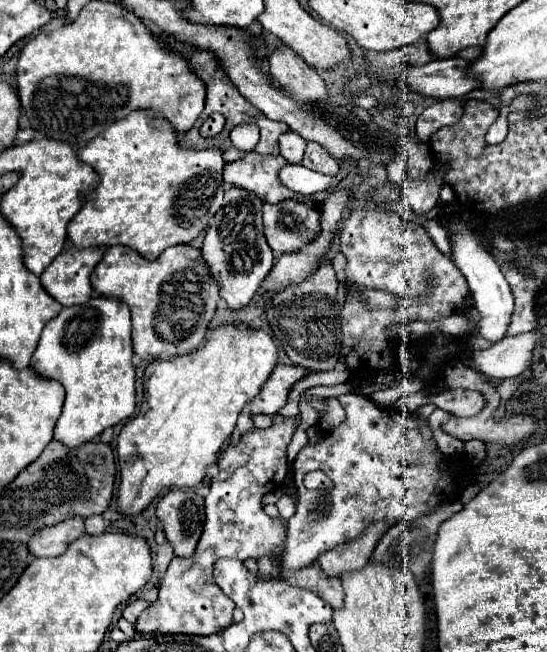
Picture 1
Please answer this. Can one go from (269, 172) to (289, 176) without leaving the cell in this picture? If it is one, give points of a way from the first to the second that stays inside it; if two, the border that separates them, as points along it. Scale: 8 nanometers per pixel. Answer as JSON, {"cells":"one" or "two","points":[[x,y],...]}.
{"cells":"two","points":[[288,164],[280,168],[279,181],[281,185],[290,189],[293,193],[312,196]]}

